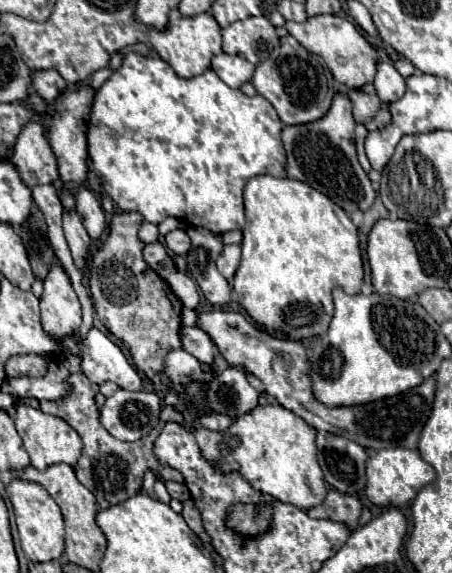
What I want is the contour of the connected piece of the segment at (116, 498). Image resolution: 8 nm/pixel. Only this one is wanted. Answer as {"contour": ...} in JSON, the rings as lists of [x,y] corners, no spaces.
{"contour":[[[71,374],[71,384],[73,384],[73,394],[69,398],[63,400],[53,400],[53,402],[41,402],[41,410],[45,414],[53,414],[65,422],[69,422],[69,426],[73,426],[77,430],[77,434],[83,440],[83,452],[81,458],[75,466],[75,476],[77,480],[97,498],[99,508],[109,508],[113,504],[125,502],[127,498],[135,496],[141,492],[143,486],[143,476],[147,470],[161,470],[163,480],[170,480],[184,484],[182,474],[171,468],[169,465],[159,464],[151,452],[153,442],[157,438],[165,425],[165,422],[175,422],[184,425],[184,417],[181,413],[175,412],[172,406],[165,406],[161,410],[159,424],[147,435],[137,440],[137,442],[123,442],[113,438],[99,422],[99,410],[95,408],[95,394],[99,392],[99,386],[89,382],[85,374]]]}

